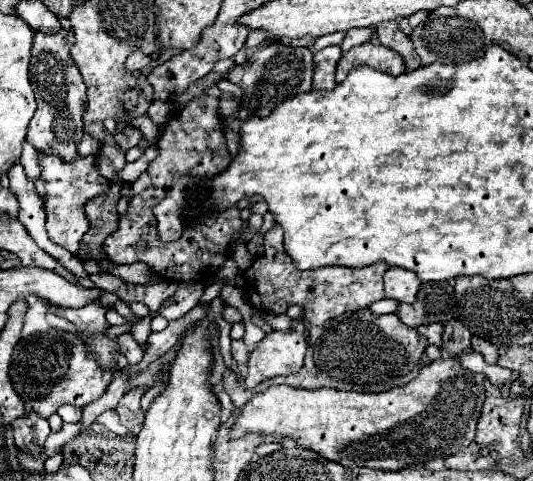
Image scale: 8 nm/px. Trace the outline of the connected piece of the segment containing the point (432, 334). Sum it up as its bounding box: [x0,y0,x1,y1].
[417,324,443,346]

